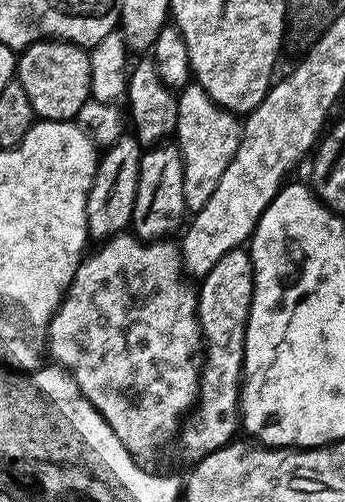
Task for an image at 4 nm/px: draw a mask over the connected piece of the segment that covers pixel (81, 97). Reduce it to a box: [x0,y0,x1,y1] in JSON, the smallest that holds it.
[16,40,91,122]

